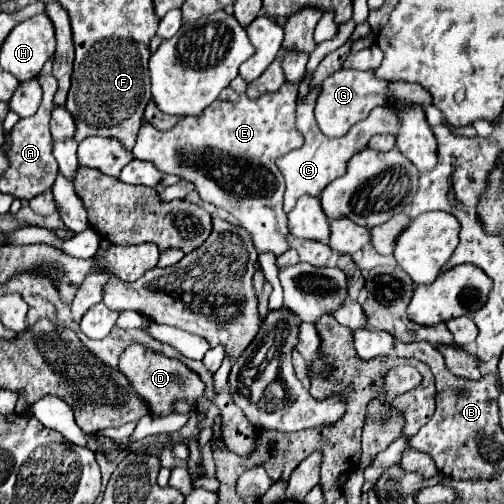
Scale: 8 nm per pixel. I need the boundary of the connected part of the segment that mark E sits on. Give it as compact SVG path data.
M285 82L279 92L263 94L255 100L247 98L247 94L237 94L231 88L225 88L219 98L203 112L199 120L183 118L171 130L159 132L153 126L141 126L137 144L133 148L133 156L143 162L151 162L161 174L175 174L181 180L187 180L195 186L195 192L203 202L211 202L217 208L229 210L241 226L251 234L255 250L273 252L279 258L289 250L287 244L287 214L283 212L283 188L285 180L279 172L275 160L291 150L303 146L303 136L295 124L295 98L301 82Z

